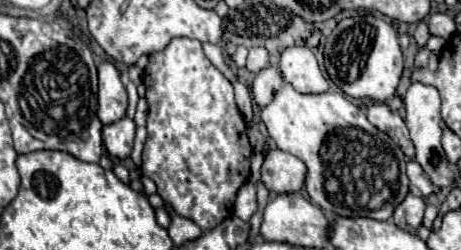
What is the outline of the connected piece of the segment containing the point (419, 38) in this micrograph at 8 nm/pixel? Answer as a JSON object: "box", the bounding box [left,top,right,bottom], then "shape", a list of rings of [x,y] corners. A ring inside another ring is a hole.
{"box":[413,21,430,47],"shape":[[[421,21],[417,24],[413,37],[419,47],[423,47],[424,45],[426,45],[427,41],[430,38],[430,33],[428,25],[425,21]]]}

